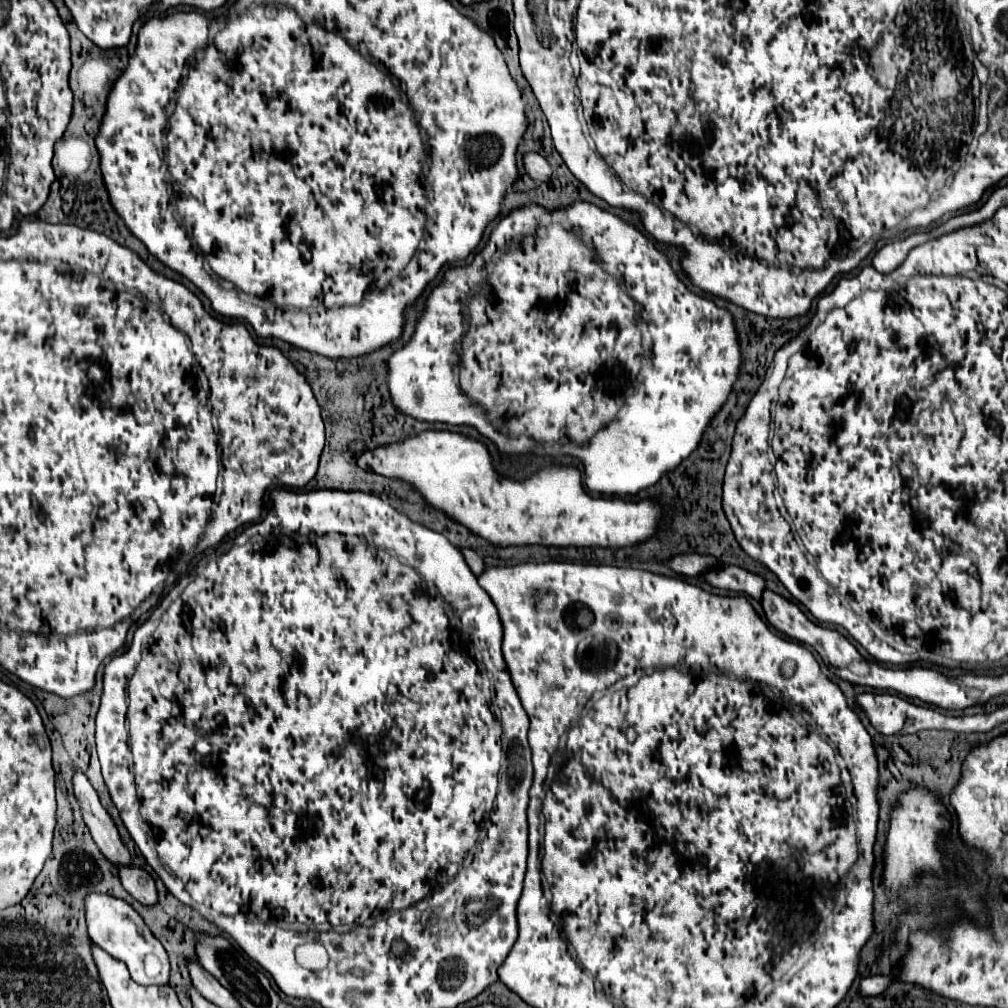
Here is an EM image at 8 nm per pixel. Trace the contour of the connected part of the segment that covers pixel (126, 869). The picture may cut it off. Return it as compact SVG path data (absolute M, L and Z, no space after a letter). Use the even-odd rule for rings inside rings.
M119 865L117 867L121 883L125 887L125 891L135 897L139 903L143 905L155 905L157 903L157 889L155 889L155 881L153 877L137 867L137 865Z

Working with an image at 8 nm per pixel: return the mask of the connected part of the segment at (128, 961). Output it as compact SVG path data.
M91 893L85 897L85 919L87 933L95 945L107 951L111 957L123 961L129 967L131 979L139 985L167 985L169 961L161 943L153 937L141 915L125 901L105 895Z

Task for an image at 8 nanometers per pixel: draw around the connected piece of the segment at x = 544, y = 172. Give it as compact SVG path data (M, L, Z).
M533 151L525 153L523 155L523 165L525 165L525 171L529 173L529 177L537 183L547 181L551 177L551 167L539 153L533 153Z

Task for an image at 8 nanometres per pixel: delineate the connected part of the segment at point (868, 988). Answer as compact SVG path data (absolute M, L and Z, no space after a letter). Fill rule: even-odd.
M871 975L867 979L861 979L859 983L859 995L861 997L871 997L871 995L879 995L885 991L885 987L889 985L891 977L883 977L883 975Z

